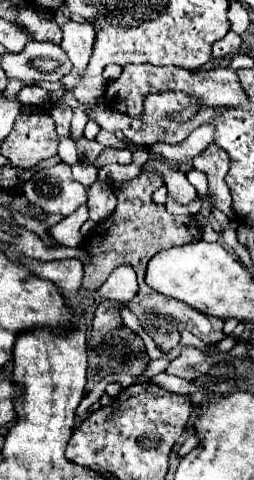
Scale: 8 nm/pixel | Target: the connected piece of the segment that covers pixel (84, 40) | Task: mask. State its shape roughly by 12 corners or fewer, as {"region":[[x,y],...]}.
{"region":[[62,27],[62,49],[72,71],[60,79],[74,91],[92,57],[94,27]]}

